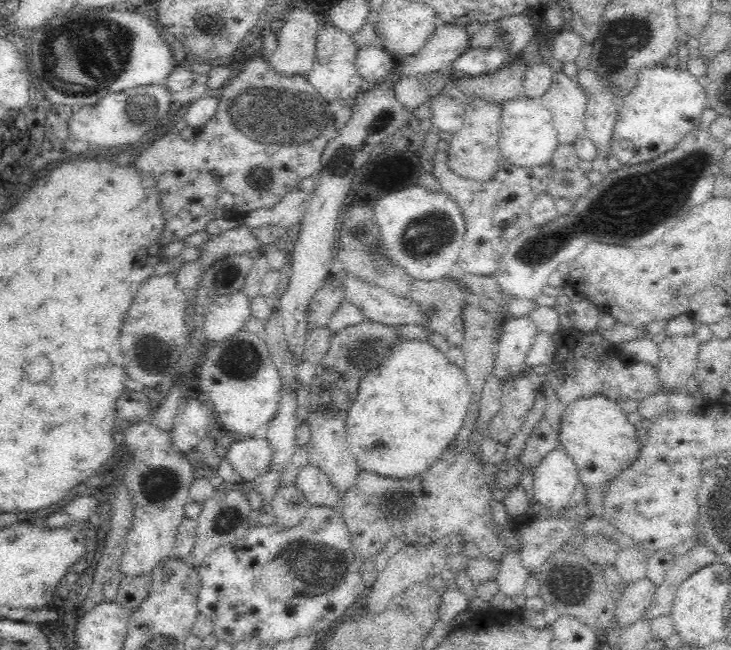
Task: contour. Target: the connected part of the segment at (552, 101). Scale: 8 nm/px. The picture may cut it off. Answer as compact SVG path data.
M554 71L550 89L538 100L552 115L559 144L573 144L584 135L587 96L575 78Z

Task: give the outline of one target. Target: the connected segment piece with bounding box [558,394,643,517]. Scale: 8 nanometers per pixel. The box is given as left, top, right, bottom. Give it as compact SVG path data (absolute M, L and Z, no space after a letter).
M603 394L590 398L578 398L566 406L559 427L558 445L575 463L578 477L584 483L587 511L590 517L602 516L605 491L626 467L630 467L641 454L642 440L637 436L637 427L628 422L618 403Z

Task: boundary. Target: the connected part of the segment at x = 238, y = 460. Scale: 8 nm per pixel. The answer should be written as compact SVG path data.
M248 438L248 440L240 440L239 442L234 441L233 444L230 444L226 455L229 463L243 481L252 481L254 478L258 478L260 474L266 474L273 462L273 451L266 439Z

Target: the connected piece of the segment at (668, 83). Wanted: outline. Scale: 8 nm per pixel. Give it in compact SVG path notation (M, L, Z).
M654 65L642 70L638 74L636 88L619 98L619 111L614 125L614 132L610 141L610 156L614 156L622 165L640 164L654 160L662 154L672 150L690 130L703 124L701 117L709 108L707 93L702 86L702 81L694 77L688 69L678 67Z

